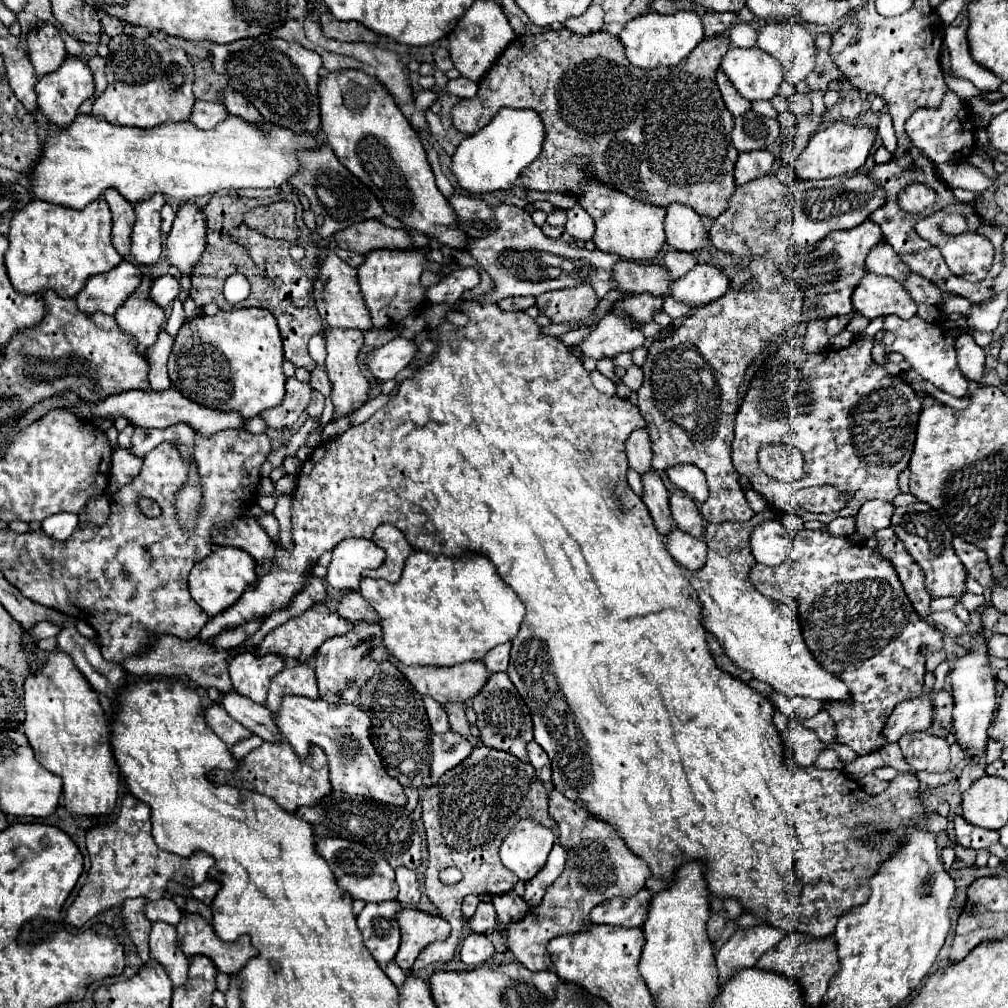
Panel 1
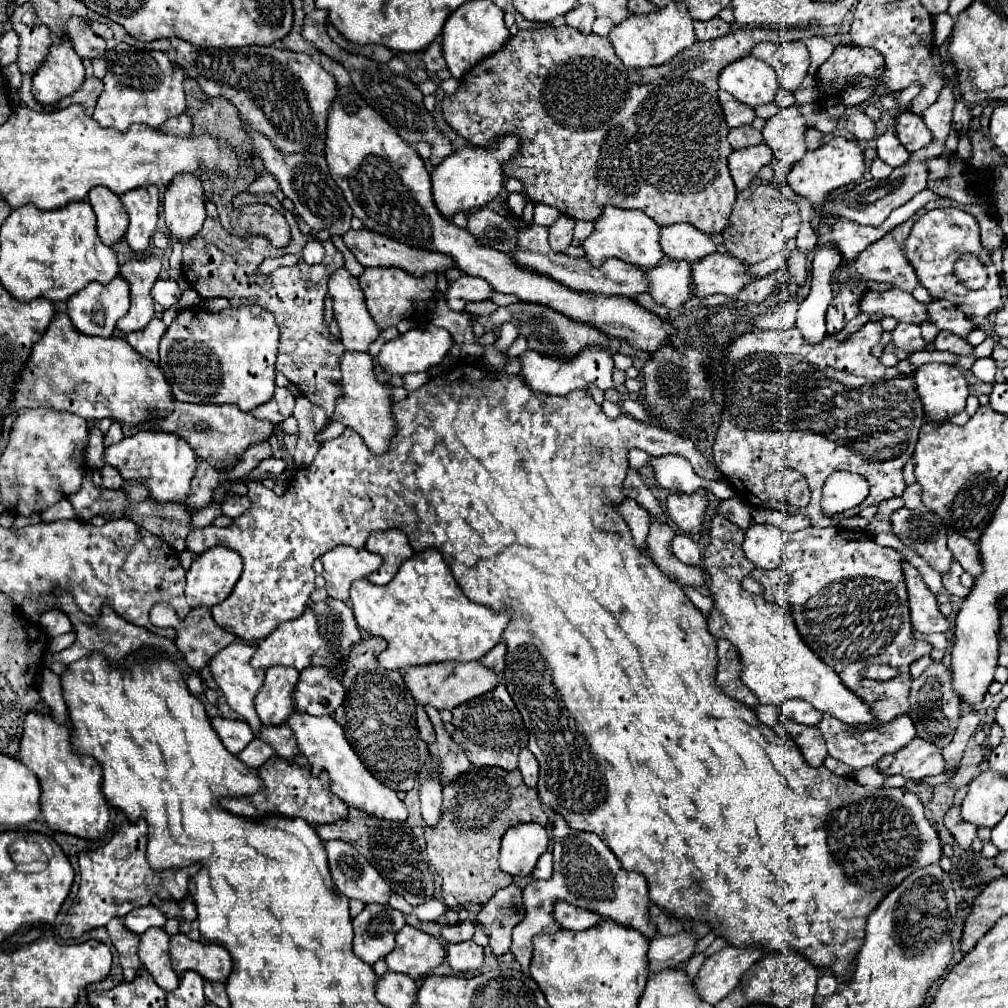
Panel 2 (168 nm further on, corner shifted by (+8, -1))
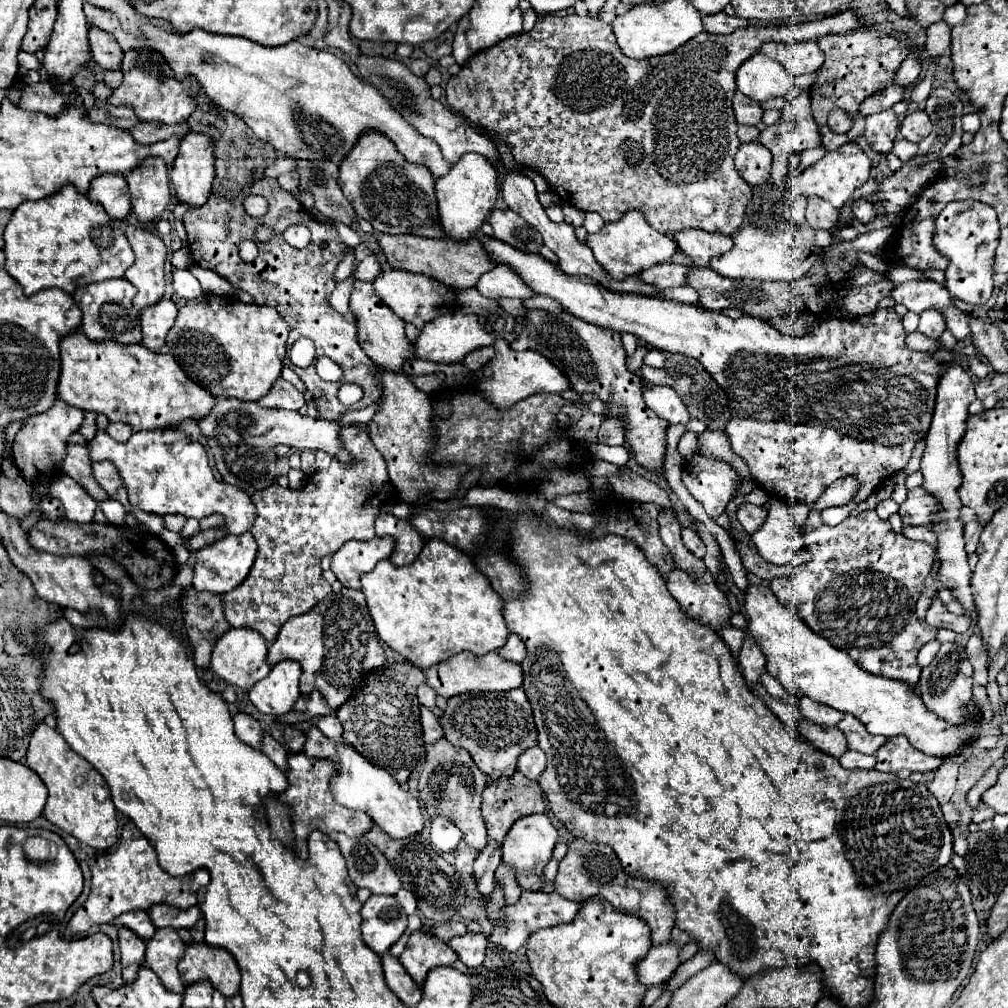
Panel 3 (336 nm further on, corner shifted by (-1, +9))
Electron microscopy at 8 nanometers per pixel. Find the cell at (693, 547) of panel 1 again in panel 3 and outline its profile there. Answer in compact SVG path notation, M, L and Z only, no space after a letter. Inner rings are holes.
M681 529L681 537L683 537L683 545L699 559L705 557L705 543L701 541L701 537L697 535L695 529Z

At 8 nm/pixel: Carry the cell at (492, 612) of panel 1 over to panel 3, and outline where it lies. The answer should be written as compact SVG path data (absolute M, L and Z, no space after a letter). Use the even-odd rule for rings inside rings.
M441 539L427 541L415 563L407 567L399 569L391 565L387 559L379 561L373 571L361 575L361 585L367 599L367 609L375 621L375 629L381 641L387 643L393 651L397 651L403 659L411 661L421 669L441 663L461 651L485 655L489 651L503 647L503 643L507 641L509 631L501 615L503 601L499 593L495 593L489 579L475 569L473 561L467 559L467 555L455 551L455 547Z

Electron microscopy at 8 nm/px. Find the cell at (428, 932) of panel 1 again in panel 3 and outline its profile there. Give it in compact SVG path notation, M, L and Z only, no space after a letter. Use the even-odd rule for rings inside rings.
M421 929L411 933L405 951L399 955L401 965L419 985L423 985L427 973L433 967L453 965L455 959L457 959L457 953L447 943L439 941L435 935L429 935L427 931L421 931Z

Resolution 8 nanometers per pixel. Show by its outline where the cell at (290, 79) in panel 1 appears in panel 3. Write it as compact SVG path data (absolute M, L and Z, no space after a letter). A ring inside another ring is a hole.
M153 25L143 27L147 45L165 55L167 63L175 71L175 77L183 79L185 75L195 75L201 83L203 91L219 103L223 109L233 111L243 117L243 121L253 129L259 139L271 143L277 151L283 151L287 157L295 159L331 159L333 163L341 163L341 159L351 151L355 139L369 129L381 131L391 141L395 141L399 153L407 157L411 163L423 163L431 169L433 177L441 177L449 171L449 163L443 159L439 145L427 137L421 137L415 129L407 127L407 121L389 105L387 99L379 95L375 87L361 81L353 75L349 65L335 57L329 51L317 51L299 41L289 41L279 47L265 47L255 41L243 37L229 37L207 33L201 29L193 29L189 33L167 33L163 29L153 29Z

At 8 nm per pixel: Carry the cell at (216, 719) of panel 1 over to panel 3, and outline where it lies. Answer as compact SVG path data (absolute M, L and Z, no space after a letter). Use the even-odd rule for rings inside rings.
M237 713L233 717L233 723L235 723L235 735L243 743L259 749L259 741L261 741L261 735L263 735L263 729L261 729L259 721L255 717L247 715L247 713Z

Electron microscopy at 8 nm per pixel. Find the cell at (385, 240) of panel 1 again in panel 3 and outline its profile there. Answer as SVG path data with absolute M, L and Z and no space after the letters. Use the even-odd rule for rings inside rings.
M375 233L375 237L387 257L387 263L393 269L423 273L455 289L473 287L479 275L495 267L495 263L489 259L489 255L485 255L485 249L477 239L453 241L453 239L425 239L425 237L415 237L415 235L387 235L387 233Z

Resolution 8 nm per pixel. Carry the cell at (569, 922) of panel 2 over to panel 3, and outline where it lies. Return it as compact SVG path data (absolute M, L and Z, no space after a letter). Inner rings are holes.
M523 891L519 901L513 905L505 905L503 907L503 927L495 927L493 925L493 933L489 935L489 941L493 941L497 947L505 949L505 951L517 951L521 945L527 943L529 935L537 929L543 927L551 927L555 923L569 923L577 917L581 909L581 903L577 901L569 901L557 893L545 893L545 891Z

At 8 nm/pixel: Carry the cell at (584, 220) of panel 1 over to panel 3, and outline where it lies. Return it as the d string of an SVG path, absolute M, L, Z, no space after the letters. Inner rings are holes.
M587 213L583 227L587 229L587 233L597 233L597 231L603 227L603 223L605 223L605 221L603 221L597 213Z

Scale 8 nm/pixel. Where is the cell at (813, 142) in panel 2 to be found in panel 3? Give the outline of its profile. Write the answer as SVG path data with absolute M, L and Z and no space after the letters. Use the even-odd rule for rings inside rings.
M859 27L845 33L825 35L819 41L819 48L825 53L825 63L821 67L821 73L817 75L815 83L811 85L811 105L813 105L813 117L821 131L821 141L827 151L841 147L845 141L851 141L861 133L859 127L851 129L849 133L835 133L827 125L827 117L835 109L847 111L853 119L857 115L859 103L863 97L881 91L889 85L895 71L899 69L901 61L911 53L905 39L897 39L893 35L883 35L871 27Z

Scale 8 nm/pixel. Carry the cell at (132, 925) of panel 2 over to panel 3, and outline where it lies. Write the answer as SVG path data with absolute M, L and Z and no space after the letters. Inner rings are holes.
M129 911L129 913L123 913L123 915L119 915L119 919L115 919L115 925L129 927L141 939L151 939L151 935L155 933L155 925L151 923L151 917L149 917L147 911Z

